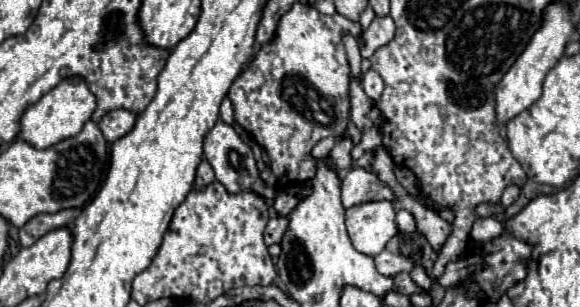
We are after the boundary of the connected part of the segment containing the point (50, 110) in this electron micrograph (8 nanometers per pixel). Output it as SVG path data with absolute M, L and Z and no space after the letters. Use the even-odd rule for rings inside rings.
M64 80L56 88L52 88L48 94L44 94L36 104L26 108L20 120L20 138L38 150L50 148L66 138L76 136L82 130L82 126L90 120L94 108L96 108L96 98L88 90L86 82L70 84Z

